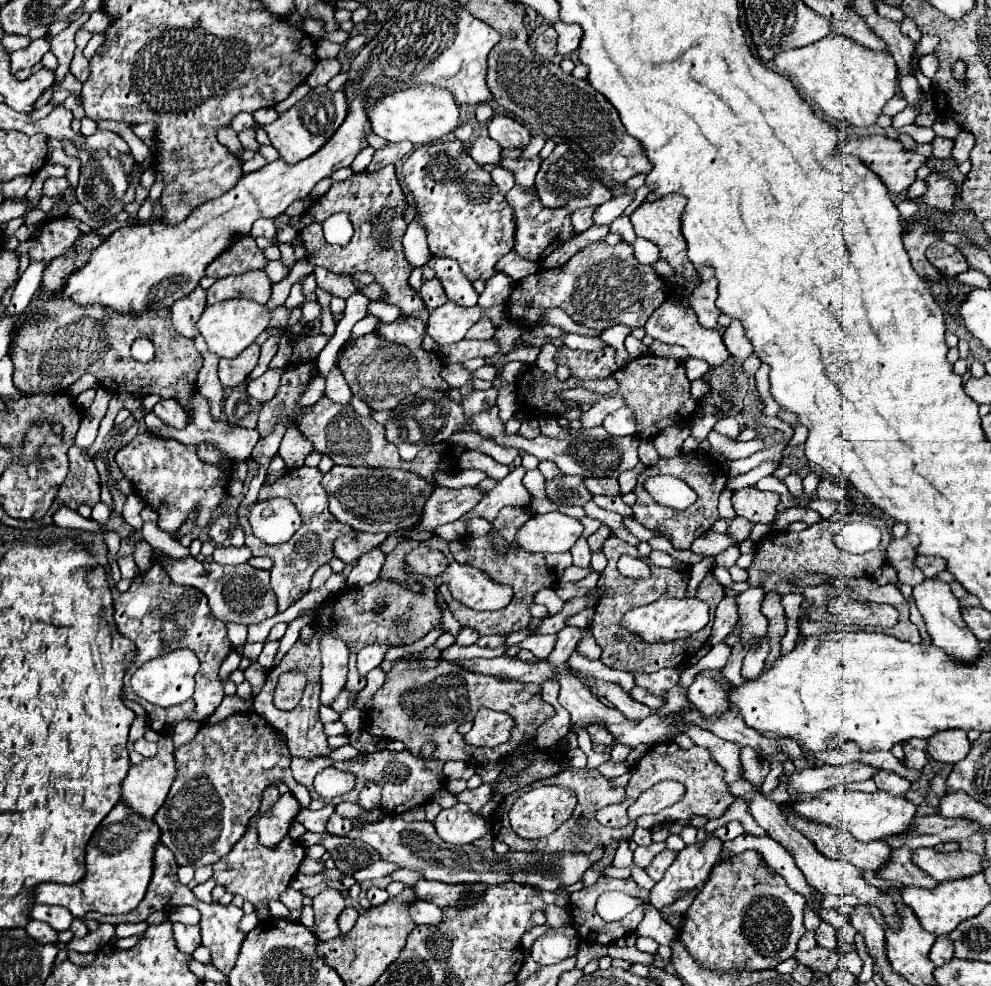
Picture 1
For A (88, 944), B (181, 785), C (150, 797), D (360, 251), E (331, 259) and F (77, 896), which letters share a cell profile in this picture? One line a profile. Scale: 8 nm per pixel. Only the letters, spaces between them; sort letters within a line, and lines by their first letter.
A
B
C
D E
F

